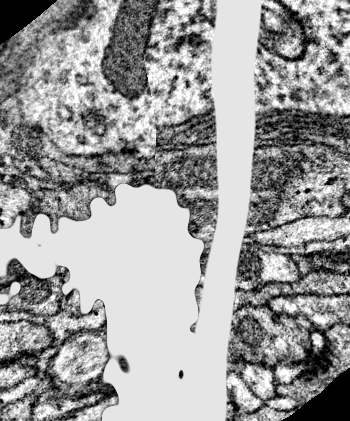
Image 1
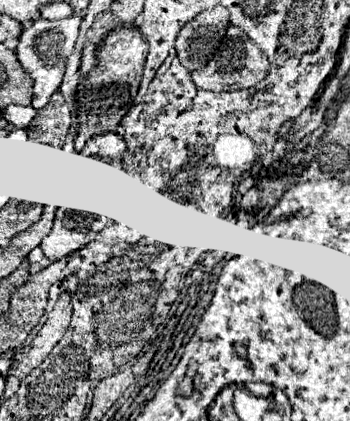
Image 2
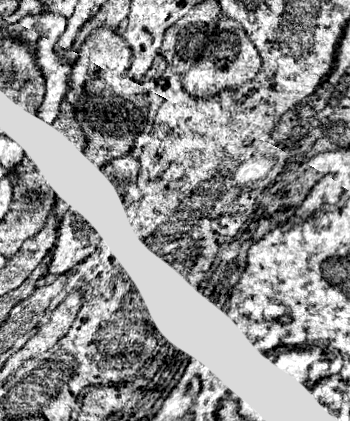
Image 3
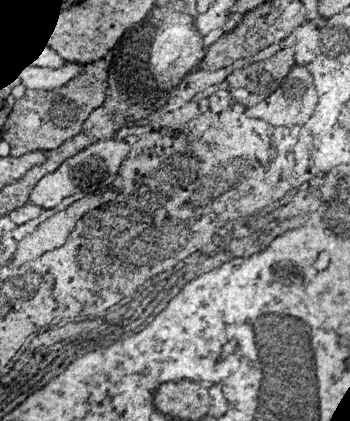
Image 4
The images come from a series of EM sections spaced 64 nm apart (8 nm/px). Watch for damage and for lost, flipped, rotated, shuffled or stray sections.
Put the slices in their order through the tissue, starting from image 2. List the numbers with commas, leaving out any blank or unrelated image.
2, 3, 1, 4

